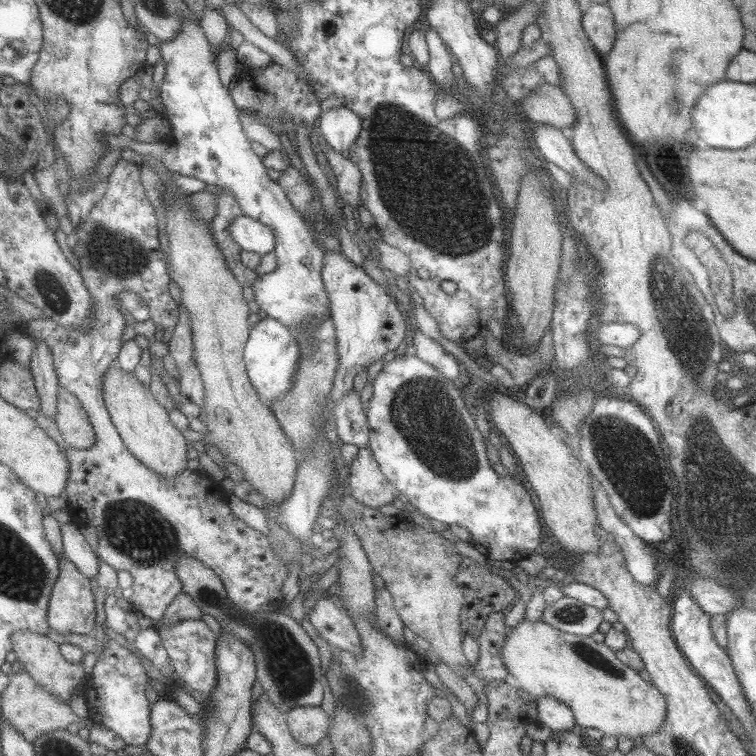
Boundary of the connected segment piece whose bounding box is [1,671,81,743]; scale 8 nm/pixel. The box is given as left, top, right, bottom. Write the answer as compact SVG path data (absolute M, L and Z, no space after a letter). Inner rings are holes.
M26 671L11 674L11 682L1 696L2 718L8 720L16 732L31 743L42 734L68 729L70 724L78 723L81 720L74 714L70 704L56 698L48 690L44 690L44 687L38 685Z

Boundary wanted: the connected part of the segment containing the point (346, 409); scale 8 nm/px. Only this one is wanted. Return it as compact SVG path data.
M356 386L342 400L336 402L333 414L337 434L342 442L358 447L369 446L370 427Z

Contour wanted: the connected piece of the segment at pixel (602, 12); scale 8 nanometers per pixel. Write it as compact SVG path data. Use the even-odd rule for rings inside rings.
M592 3L583 13L581 23L591 45L600 55L610 52L617 32L614 15L607 4Z

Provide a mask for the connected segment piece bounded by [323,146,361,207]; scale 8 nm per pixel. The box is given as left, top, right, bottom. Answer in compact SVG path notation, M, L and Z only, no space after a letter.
M328 146L325 147L323 152L327 156L327 164L336 176L339 198L350 207L359 207L361 170L345 153L336 152Z

